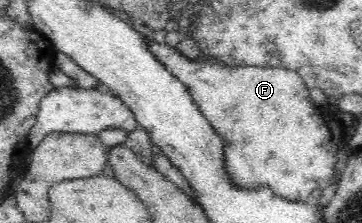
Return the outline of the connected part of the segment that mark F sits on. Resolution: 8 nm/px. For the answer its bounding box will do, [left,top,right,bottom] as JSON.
[144,36,340,202]

